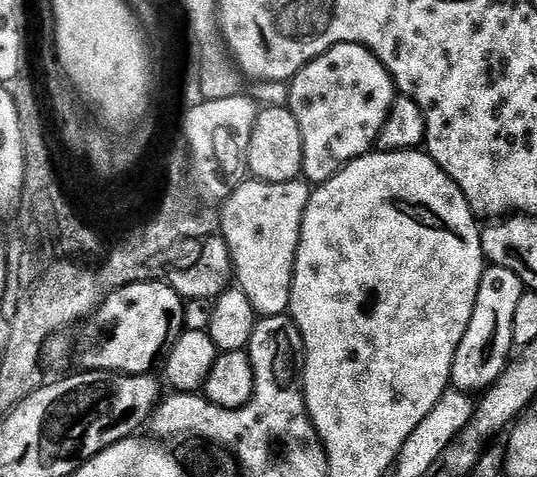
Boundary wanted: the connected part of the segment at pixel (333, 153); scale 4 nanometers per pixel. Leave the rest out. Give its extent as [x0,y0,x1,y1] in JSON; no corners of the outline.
[288,44,396,184]

